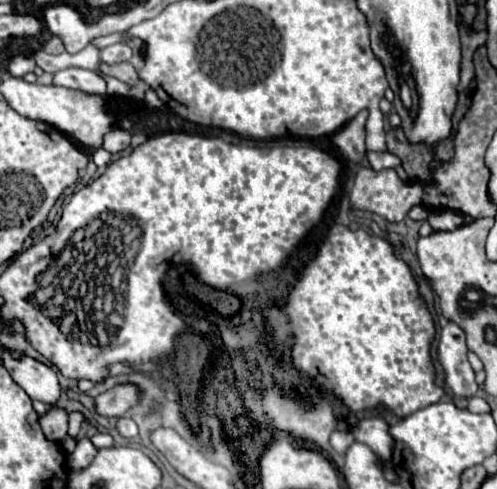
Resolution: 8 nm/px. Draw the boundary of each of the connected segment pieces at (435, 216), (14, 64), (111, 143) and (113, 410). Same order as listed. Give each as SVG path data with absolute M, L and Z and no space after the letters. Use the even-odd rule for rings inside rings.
M429 212L427 220L433 230L455 230L463 224L463 214L459 212Z
M15 56L11 62L9 62L9 74L15 76L15 78L21 78L25 76L27 72L33 72L35 70L35 60L31 56Z
M115 128L115 130L111 130L111 132L105 134L103 148L107 152L121 152L121 150L125 150L129 146L129 142L131 142L131 134L125 132L125 130L121 130L121 128Z
M119 384L95 398L97 412L101 416L113 418L113 416L123 416L131 406L141 402L141 388L137 384Z

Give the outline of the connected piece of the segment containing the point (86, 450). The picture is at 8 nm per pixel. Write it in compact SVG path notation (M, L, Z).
M83 438L77 442L77 448L73 454L69 454L69 468L73 472L79 472L83 468L87 468L93 460L93 456L97 454L97 448L91 444L89 438Z

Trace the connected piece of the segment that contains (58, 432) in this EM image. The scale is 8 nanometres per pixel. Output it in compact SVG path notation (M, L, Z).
M49 406L39 422L41 422L41 428L49 440L61 442L67 436L69 412L65 408L59 408L59 406Z

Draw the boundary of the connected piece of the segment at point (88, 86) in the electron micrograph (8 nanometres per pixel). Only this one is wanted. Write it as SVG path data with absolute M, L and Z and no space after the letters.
M65 68L61 72L55 72L53 84L63 88L77 88L85 92L99 92L99 94L105 92L105 82L95 72L83 68Z

